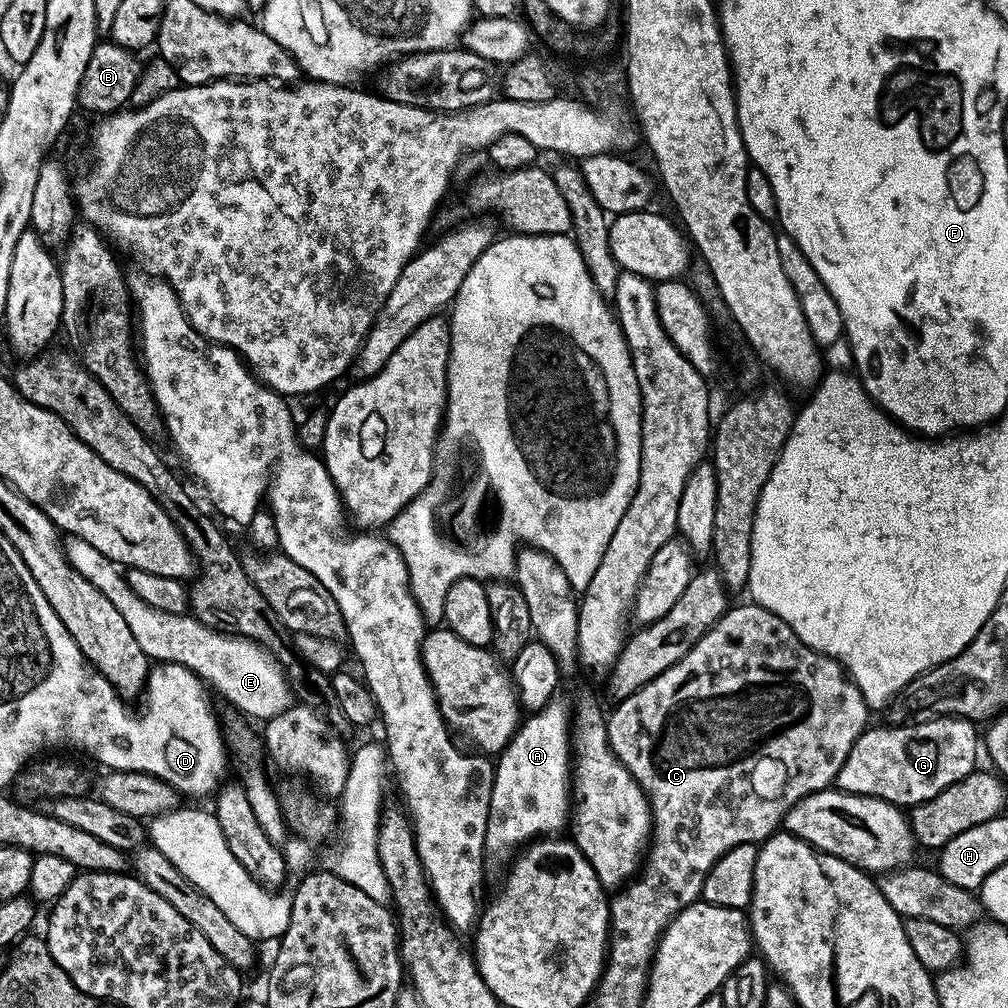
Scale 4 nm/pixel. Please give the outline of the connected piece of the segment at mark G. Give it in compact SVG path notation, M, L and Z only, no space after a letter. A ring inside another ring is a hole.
M939 716L924 724L901 724L899 726L869 727L854 742L850 754L836 774L835 787L842 792L873 796L897 806L915 806L934 798L946 786L964 780L977 767L976 744L978 748L977 725L960 716Z

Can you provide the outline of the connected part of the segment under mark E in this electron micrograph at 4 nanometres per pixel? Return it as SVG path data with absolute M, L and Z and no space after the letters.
M68 536L62 544L64 557L70 562L86 582L93 584L98 591L106 594L114 602L114 610L122 614L134 642L142 646L149 661L160 664L181 664L199 676L213 693L221 692L237 713L253 721L267 722L282 714L293 703L294 697L288 687L286 673L280 664L255 640L244 640L241 636L230 636L214 628L207 628L202 621L191 614L178 616L169 612L154 610L134 590L130 590L128 577L106 554L94 550L90 542L77 536Z

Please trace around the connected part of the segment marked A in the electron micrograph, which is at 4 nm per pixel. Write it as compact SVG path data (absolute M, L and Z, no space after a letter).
M553 698L540 711L531 713L499 753L494 767L485 853L489 857L504 856L537 838L559 833L556 831L570 820L569 705L567 708L559 698Z

